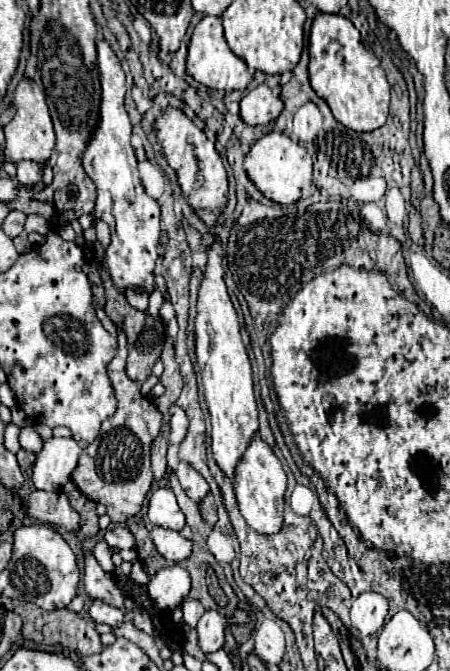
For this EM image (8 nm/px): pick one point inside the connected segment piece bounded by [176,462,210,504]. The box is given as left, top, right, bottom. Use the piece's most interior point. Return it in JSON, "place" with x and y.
{"place":[194,485]}

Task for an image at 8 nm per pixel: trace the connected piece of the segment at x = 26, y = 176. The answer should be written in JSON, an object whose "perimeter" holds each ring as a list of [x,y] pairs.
{"perimeter":[[[18,162],[18,174],[16,174],[18,182],[20,184],[26,184],[26,186],[34,186],[42,180],[42,168],[38,162]]]}

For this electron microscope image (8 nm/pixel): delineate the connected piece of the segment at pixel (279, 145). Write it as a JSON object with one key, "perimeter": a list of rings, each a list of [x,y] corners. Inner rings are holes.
{"perimeter":[[[268,132],[246,154],[244,168],[248,172],[248,178],[254,182],[254,186],[270,200],[278,204],[294,204],[300,198],[306,198],[310,194],[312,186],[312,158],[310,154],[296,142],[292,142],[282,132]]]}

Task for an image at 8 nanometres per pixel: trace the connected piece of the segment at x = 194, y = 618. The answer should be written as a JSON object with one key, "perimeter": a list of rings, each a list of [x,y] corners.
{"perimeter":[[[194,600],[192,604],[184,602],[184,604],[182,604],[182,610],[184,610],[184,622],[186,622],[188,626],[196,628],[196,624],[198,624],[200,616],[204,614],[204,608],[202,608],[202,604],[200,604],[200,602],[196,602],[196,600]]]}

